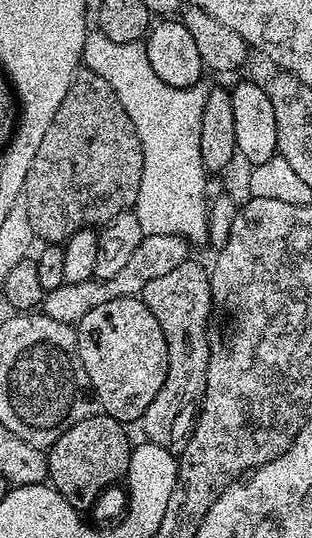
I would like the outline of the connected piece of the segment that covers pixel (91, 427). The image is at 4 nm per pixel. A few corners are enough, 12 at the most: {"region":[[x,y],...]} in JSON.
{"region":[[93,413],[46,452],[47,477],[80,513],[131,462],[128,428]]}

